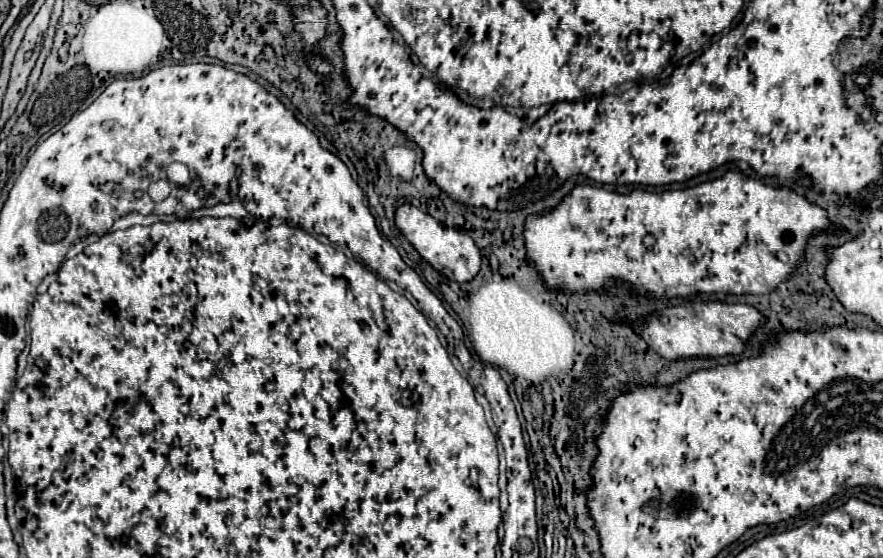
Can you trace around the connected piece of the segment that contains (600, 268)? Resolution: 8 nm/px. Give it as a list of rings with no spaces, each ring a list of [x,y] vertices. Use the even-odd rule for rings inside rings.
[[[733,170],[727,172],[719,180],[711,180],[705,184],[699,184],[689,190],[673,190],[673,192],[643,192],[643,190],[633,190],[629,196],[621,196],[617,192],[607,192],[605,188],[595,188],[595,186],[577,186],[571,196],[567,196],[553,212],[549,214],[537,214],[529,216],[525,224],[525,244],[527,244],[527,256],[529,260],[537,266],[539,274],[543,276],[543,282],[551,288],[563,288],[567,294],[571,292],[583,292],[583,290],[599,290],[603,284],[609,284],[613,278],[623,278],[631,282],[639,292],[649,292],[655,298],[667,300],[673,296],[689,296],[693,292],[725,292],[725,294],[767,294],[771,292],[781,280],[787,280],[789,274],[793,272],[795,264],[803,256],[805,240],[811,236],[815,230],[823,230],[829,226],[827,212],[815,204],[809,204],[805,198],[797,196],[795,192],[787,188],[773,188],[765,186],[761,180],[751,180],[743,176],[741,172]],[[777,252],[787,254],[787,262],[781,262],[775,254]]]

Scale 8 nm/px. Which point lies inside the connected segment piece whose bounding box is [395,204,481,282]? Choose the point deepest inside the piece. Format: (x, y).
(455, 255)

